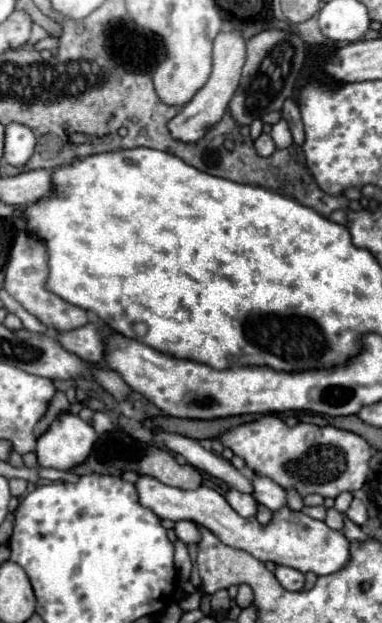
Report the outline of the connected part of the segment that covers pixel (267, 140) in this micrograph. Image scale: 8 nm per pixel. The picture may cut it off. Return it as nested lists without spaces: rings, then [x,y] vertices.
[[[261,133],[259,139],[255,141],[255,149],[257,149],[257,153],[259,153],[261,157],[269,157],[269,155],[275,151],[275,143],[273,143],[271,135],[269,135],[269,133]]]

